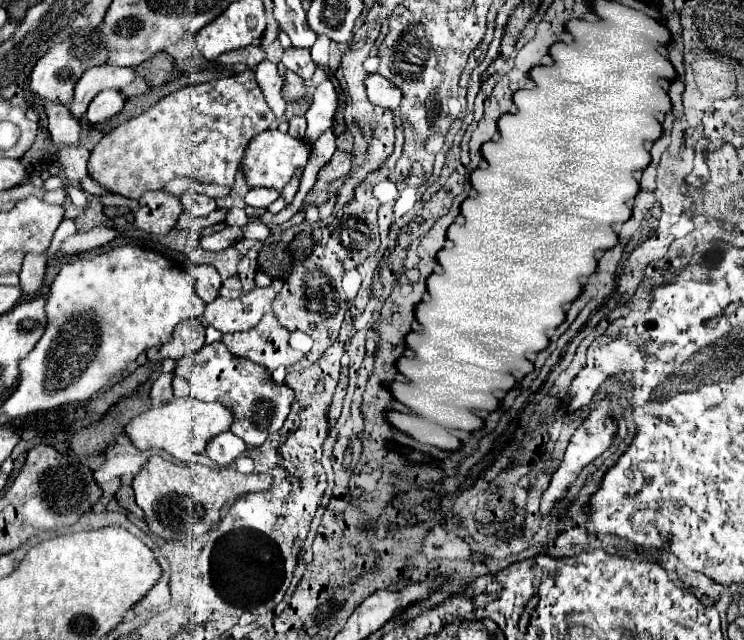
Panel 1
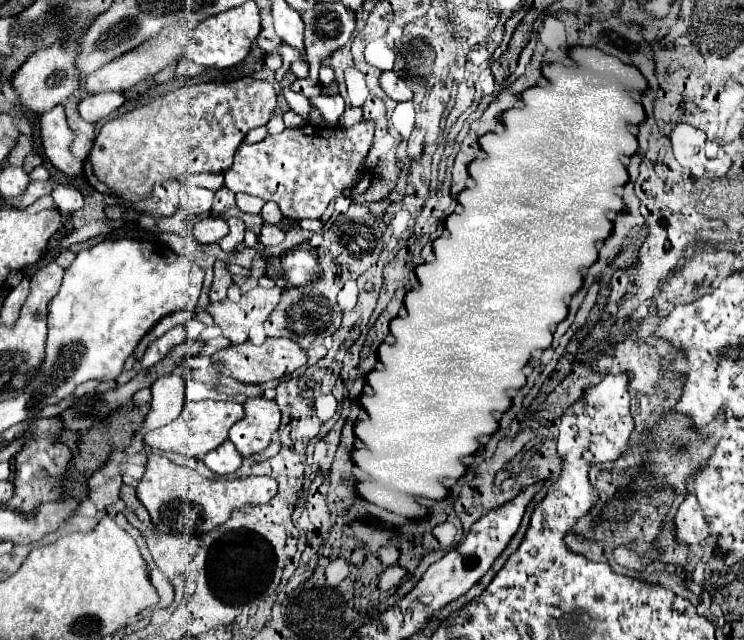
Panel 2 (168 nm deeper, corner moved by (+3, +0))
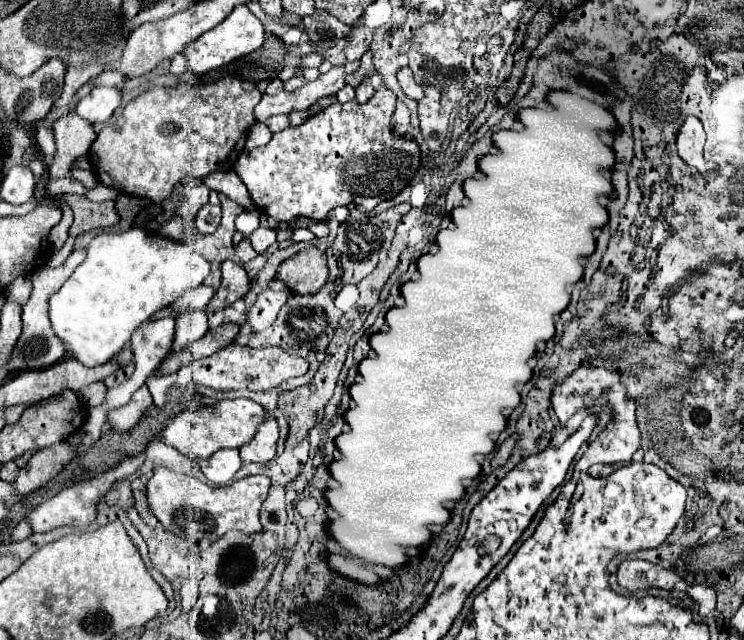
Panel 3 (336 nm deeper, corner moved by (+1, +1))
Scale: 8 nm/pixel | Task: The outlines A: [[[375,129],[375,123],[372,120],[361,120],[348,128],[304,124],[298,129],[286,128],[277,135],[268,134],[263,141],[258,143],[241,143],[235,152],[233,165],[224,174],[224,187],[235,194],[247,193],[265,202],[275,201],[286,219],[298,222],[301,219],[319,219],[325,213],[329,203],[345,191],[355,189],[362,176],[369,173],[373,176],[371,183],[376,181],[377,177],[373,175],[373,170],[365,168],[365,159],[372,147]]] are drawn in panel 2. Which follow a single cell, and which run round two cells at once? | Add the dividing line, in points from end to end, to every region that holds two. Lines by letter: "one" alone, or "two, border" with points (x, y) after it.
A: one

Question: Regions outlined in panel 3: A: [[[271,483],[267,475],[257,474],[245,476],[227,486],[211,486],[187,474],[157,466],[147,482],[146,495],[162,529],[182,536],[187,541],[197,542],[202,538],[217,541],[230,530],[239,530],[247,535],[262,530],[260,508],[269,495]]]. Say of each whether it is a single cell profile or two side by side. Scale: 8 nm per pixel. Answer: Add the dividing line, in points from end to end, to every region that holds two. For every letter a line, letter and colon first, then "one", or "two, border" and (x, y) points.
A: one

